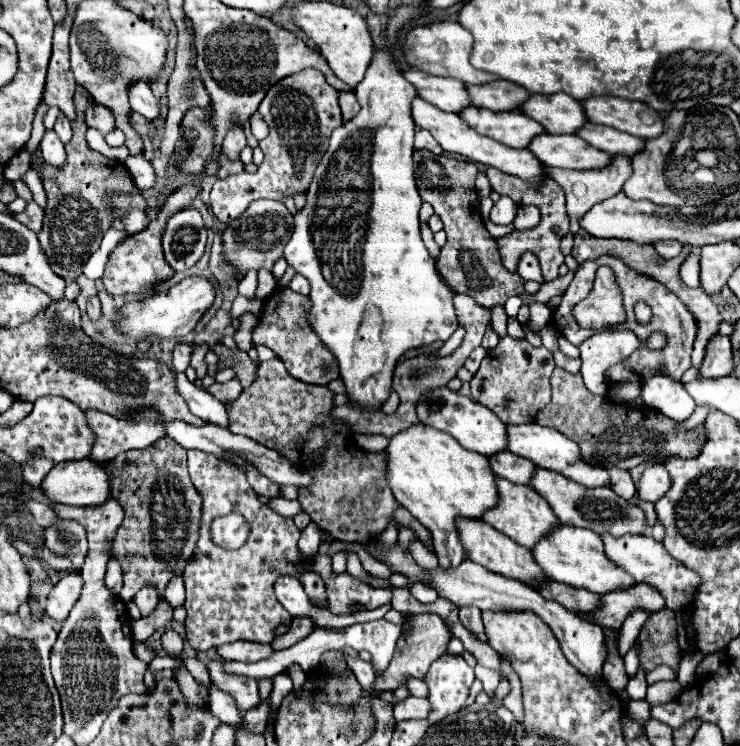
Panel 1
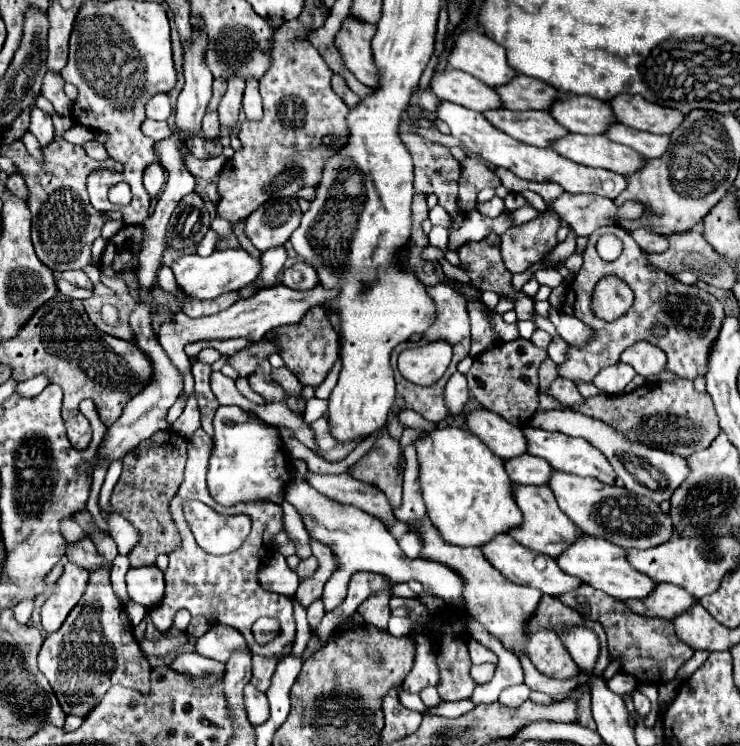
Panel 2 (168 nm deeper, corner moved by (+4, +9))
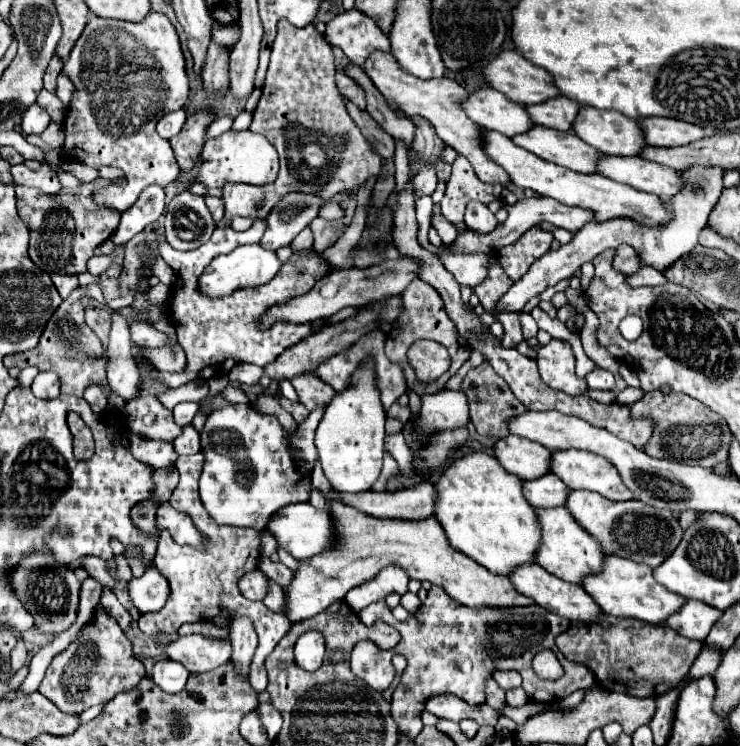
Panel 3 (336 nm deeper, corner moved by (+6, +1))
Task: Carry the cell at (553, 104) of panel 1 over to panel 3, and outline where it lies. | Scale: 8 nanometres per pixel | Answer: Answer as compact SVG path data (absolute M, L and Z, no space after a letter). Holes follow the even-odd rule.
M582 107L572 131L606 155L638 155L646 145L638 123L634 119L626 119L626 115L618 111Z

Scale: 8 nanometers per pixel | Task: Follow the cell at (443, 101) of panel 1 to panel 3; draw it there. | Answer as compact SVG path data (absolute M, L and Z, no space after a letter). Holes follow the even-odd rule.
M480 87L460 101L466 115L484 129L494 129L506 137L514 137L532 127L526 109L490 87Z

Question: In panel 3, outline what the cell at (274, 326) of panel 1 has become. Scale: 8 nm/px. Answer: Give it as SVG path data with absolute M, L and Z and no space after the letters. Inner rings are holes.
M300 373L300 375L292 377L290 383L294 385L294 389L298 393L298 399L310 411L316 405L328 405L330 399L336 395L336 391L328 383L322 383L322 379L318 379L314 373Z

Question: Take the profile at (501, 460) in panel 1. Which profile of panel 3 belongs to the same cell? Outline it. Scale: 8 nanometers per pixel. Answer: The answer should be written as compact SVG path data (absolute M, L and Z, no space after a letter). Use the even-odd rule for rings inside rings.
M554 473L522 481L522 491L532 507L560 507L568 495L568 487Z

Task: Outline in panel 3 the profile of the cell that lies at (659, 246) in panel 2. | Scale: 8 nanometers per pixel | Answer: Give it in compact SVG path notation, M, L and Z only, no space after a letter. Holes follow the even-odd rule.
M618 247L616 249L616 257L614 257L614 269L632 275L642 267L642 263L638 263L638 253L634 251L634 247Z

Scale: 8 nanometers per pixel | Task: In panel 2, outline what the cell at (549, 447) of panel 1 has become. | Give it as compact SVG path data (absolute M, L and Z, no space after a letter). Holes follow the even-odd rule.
M528 425L524 427L524 433L528 439L528 453L546 459L548 463L552 463L552 467L556 471L564 471L564 473L572 473L572 475L580 475L580 477L596 477L598 481L602 481L606 485L622 487L622 481L614 473L608 459L596 447L592 447L586 439L574 439L574 437L560 435L560 433L546 433L546 431L528 427Z

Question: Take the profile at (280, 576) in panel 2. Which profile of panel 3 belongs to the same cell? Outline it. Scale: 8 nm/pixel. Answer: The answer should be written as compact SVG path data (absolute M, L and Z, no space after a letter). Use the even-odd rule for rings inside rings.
M254 569L240 579L240 591L250 601L262 601L268 593L268 585L270 579L260 569Z

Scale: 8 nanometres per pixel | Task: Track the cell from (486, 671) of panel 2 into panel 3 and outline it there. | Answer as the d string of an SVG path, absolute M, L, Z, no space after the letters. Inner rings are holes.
M492 677L486 681L486 703L492 709L500 709L506 703L504 701L504 691L498 687L498 683Z

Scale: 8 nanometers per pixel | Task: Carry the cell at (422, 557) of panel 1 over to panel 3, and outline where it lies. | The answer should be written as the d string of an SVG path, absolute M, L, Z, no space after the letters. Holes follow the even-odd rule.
M432 483L382 493L362 491L354 495L340 495L334 489L330 493L334 499L344 501L346 505L358 511L382 519L426 519L432 515L432 503L434 503Z

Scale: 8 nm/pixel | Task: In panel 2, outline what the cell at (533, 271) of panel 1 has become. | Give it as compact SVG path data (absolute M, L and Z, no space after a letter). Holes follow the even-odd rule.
M538 269L536 273L534 273L534 277L536 277L536 281L540 281L542 285L548 285L548 287L558 287L558 285L566 285L566 281L564 281L564 277L558 273L558 271L554 271L554 269Z

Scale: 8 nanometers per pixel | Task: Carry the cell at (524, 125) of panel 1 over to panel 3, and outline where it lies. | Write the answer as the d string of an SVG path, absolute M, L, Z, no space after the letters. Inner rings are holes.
M534 125L530 131L514 135L512 141L550 163L558 163L578 173L596 173L596 159L602 155L572 131L554 131L542 125Z

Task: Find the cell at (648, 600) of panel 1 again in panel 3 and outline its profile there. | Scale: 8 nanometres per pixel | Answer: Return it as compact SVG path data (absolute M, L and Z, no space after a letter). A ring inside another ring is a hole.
M688 599L684 603L682 611L674 611L674 615L670 615L670 619L666 619L664 625L672 627L674 631L678 631L680 635L684 635L688 639L704 641L720 615L722 615L722 611L708 607L702 601Z

